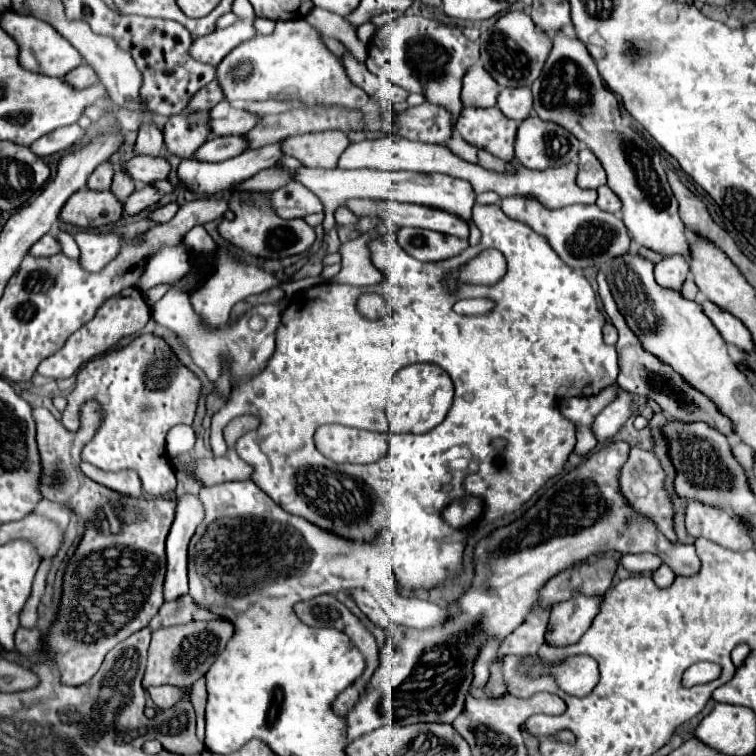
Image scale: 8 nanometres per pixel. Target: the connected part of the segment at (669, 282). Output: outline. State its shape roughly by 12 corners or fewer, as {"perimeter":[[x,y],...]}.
{"perimeter":[[679,255],[655,265],[655,279],[663,287],[679,289],[689,265]]}

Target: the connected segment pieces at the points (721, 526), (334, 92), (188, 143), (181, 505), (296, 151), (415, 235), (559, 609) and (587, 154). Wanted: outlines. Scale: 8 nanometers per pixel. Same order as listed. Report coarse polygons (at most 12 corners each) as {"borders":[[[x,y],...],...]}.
{"borders":[[[691,501],[687,533],[721,547],[747,551],[749,537],[733,535],[733,519],[719,507]],[[305,19],[277,21],[217,67],[229,101],[365,109]],[[209,111],[173,115],[165,147],[191,157],[209,139]],[[197,495],[175,497],[165,601],[187,593],[187,547],[203,521]],[[343,131],[287,137],[283,153],[305,167],[337,167],[351,145]],[[399,229],[397,241],[421,261],[447,259],[469,239],[429,229]],[[601,595],[551,609],[547,643],[569,645],[591,627]],[[581,149],[577,185],[597,189],[607,183],[603,165]]]}

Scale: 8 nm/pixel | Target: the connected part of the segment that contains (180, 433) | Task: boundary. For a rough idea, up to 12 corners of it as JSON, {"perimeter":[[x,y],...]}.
{"perimeter":[[175,425],[167,435],[167,453],[179,459],[195,445],[189,425]]}

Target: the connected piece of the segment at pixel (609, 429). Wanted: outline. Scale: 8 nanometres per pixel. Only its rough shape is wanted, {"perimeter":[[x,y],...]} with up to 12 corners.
{"perimeter":[[619,389],[595,417],[599,443],[615,437],[633,415],[633,397]]}

